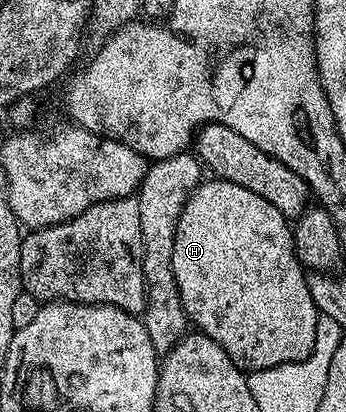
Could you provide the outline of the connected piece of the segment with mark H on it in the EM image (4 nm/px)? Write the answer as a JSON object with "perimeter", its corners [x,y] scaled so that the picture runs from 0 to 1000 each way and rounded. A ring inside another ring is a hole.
{"perimeter":[[[587,413],[555,427],[546,442],[543,437],[535,442],[509,490],[500,495],[497,517],[488,522],[483,660],[491,663],[497,718],[514,740],[520,765],[552,801],[555,794],[566,801],[558,806],[569,816],[604,823],[636,850],[642,867],[653,867],[685,893],[731,891],[806,871],[873,867],[896,847],[908,738],[896,704],[896,677],[887,677],[884,655],[861,633],[855,607],[844,592],[847,553],[838,549],[835,534],[815,529],[772,488],[746,478],[746,468],[734,468],[734,459],[711,459],[699,449],[688,449],[688,439],[665,439],[665,430],[653,430],[627,415]]]}

